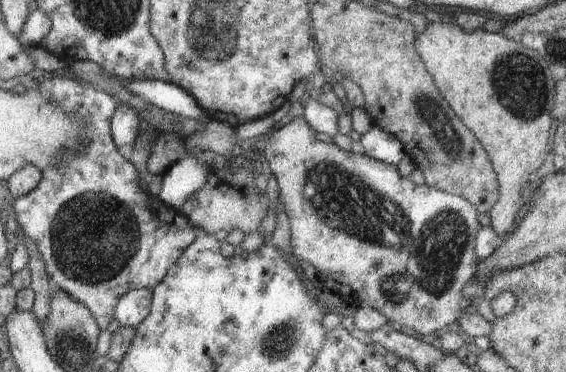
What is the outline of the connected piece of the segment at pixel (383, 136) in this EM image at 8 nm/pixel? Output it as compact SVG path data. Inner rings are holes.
M376 126L361 134L356 144L362 146L362 152L365 155L392 166L396 166L405 155L398 139Z

